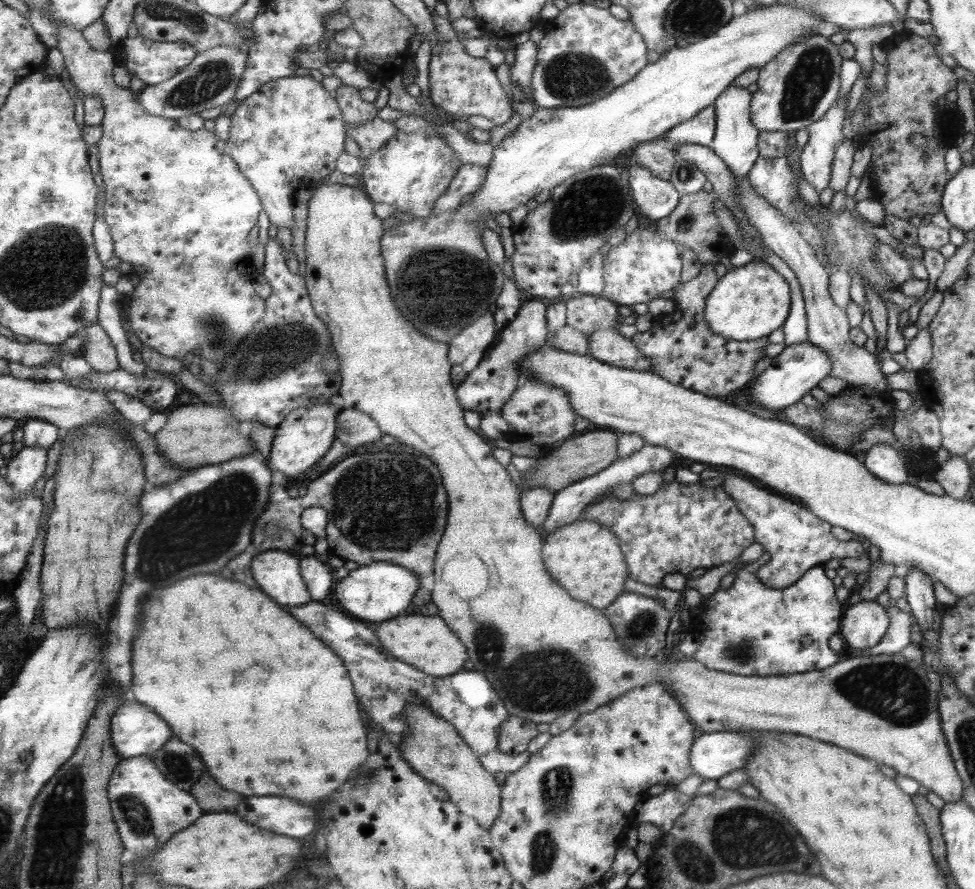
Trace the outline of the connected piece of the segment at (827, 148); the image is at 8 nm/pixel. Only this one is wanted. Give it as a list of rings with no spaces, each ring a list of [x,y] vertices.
[[[849,93],[841,98],[837,97],[831,108],[819,120],[806,126],[808,138],[799,151],[798,161],[805,182],[817,194],[825,190],[829,184],[833,152],[843,138],[842,125]]]

